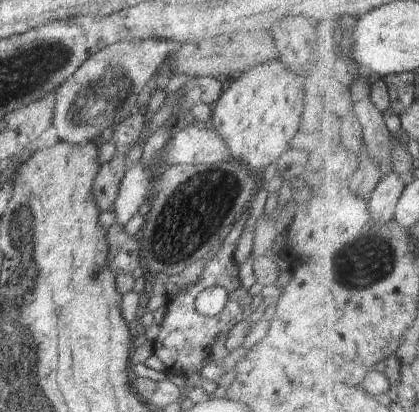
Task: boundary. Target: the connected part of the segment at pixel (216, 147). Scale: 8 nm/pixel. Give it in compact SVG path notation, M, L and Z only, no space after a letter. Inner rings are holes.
M187 125L173 130L162 160L169 165L206 164L229 161L231 153L225 141L208 125Z

